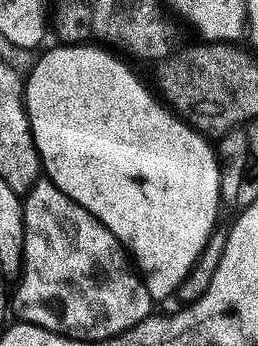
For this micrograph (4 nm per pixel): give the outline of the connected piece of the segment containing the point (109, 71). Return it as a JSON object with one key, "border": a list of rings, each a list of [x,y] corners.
{"border":[[[76,44],[74,46],[58,46],[40,58],[31,76],[26,77],[27,117],[31,123],[31,133],[43,163],[46,179],[51,180],[73,202],[77,202],[89,214],[93,214],[110,232],[116,236],[127,249],[136,269],[141,273],[152,301],[167,300],[176,295],[180,287],[186,284],[202,257],[203,251],[209,246],[210,238],[219,224],[219,207],[224,207],[223,170],[219,162],[216,145],[207,136],[194,130],[186,119],[180,118],[160,97],[156,89],[146,84],[122,55],[108,50],[103,46]]]}

